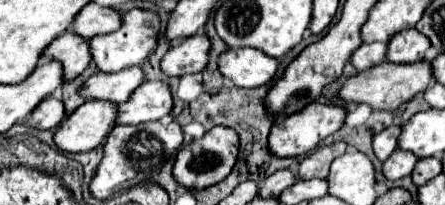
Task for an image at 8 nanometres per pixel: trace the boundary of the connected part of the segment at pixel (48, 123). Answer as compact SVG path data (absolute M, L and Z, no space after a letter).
M50 97L50 101L42 101L38 109L34 109L28 125L36 129L56 129L64 119L64 103L58 97Z

